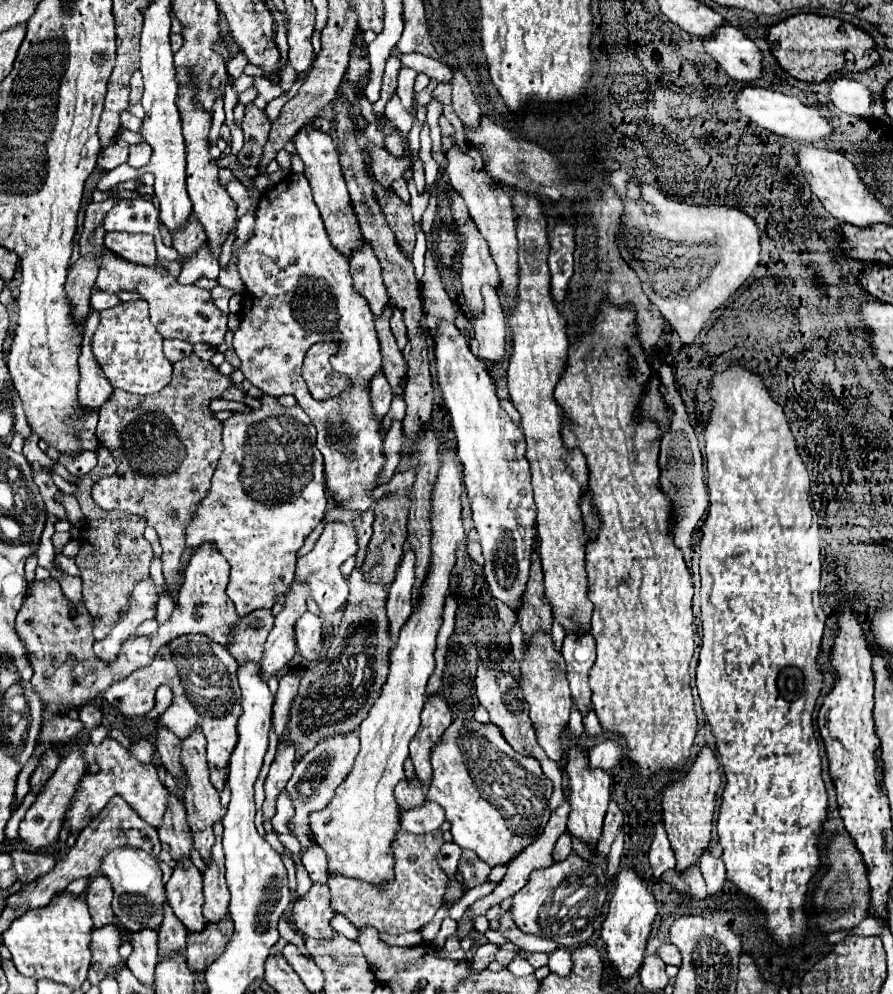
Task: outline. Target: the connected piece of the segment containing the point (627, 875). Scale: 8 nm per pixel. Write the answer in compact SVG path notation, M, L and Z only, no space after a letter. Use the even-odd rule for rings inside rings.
M632 868L618 872L614 878L614 894L610 900L610 908L602 926L602 938L608 948L608 962L614 968L614 978L630 978L636 970L640 970L640 964L644 960L644 948L656 914L658 904L650 884Z

